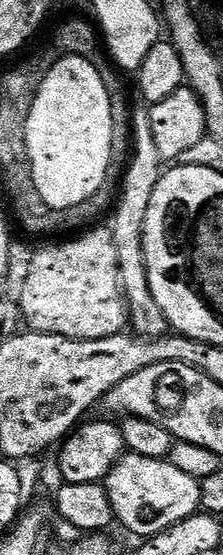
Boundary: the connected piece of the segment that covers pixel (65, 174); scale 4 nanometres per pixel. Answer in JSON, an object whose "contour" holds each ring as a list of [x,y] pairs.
{"contour":[[[60,56],[53,61],[54,65],[45,69],[42,85],[36,94],[32,114],[28,114],[28,158],[32,162],[32,178],[38,181],[40,194],[46,197],[47,204],[60,210],[68,210],[85,202],[104,186],[112,159],[113,142],[116,139],[114,123],[116,117],[104,78],[82,56]]]}

